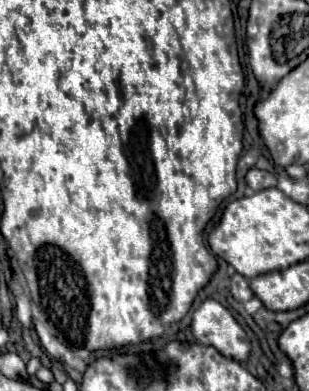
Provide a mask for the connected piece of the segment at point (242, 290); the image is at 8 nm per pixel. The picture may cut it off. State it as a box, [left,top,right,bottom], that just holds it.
[229,274,253,302]

